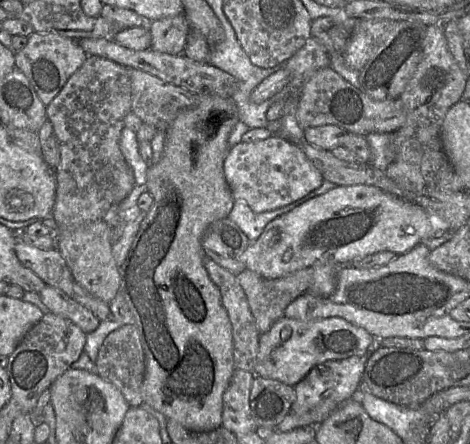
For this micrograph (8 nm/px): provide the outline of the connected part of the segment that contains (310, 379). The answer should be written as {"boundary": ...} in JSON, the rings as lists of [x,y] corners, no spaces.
{"boundary":[[[364,354],[346,359],[328,360],[313,367],[309,373],[294,386],[296,394],[290,410],[296,414],[302,414],[319,403],[334,403],[336,406],[339,406],[355,396],[362,380],[368,355],[369,354]]]}

